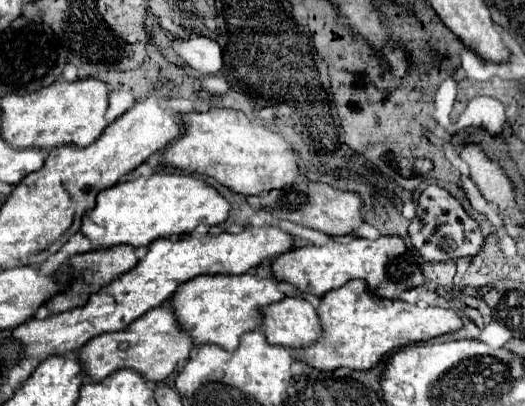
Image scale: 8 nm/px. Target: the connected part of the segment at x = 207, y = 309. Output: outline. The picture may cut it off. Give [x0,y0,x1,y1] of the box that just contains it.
[170,273,284,351]

